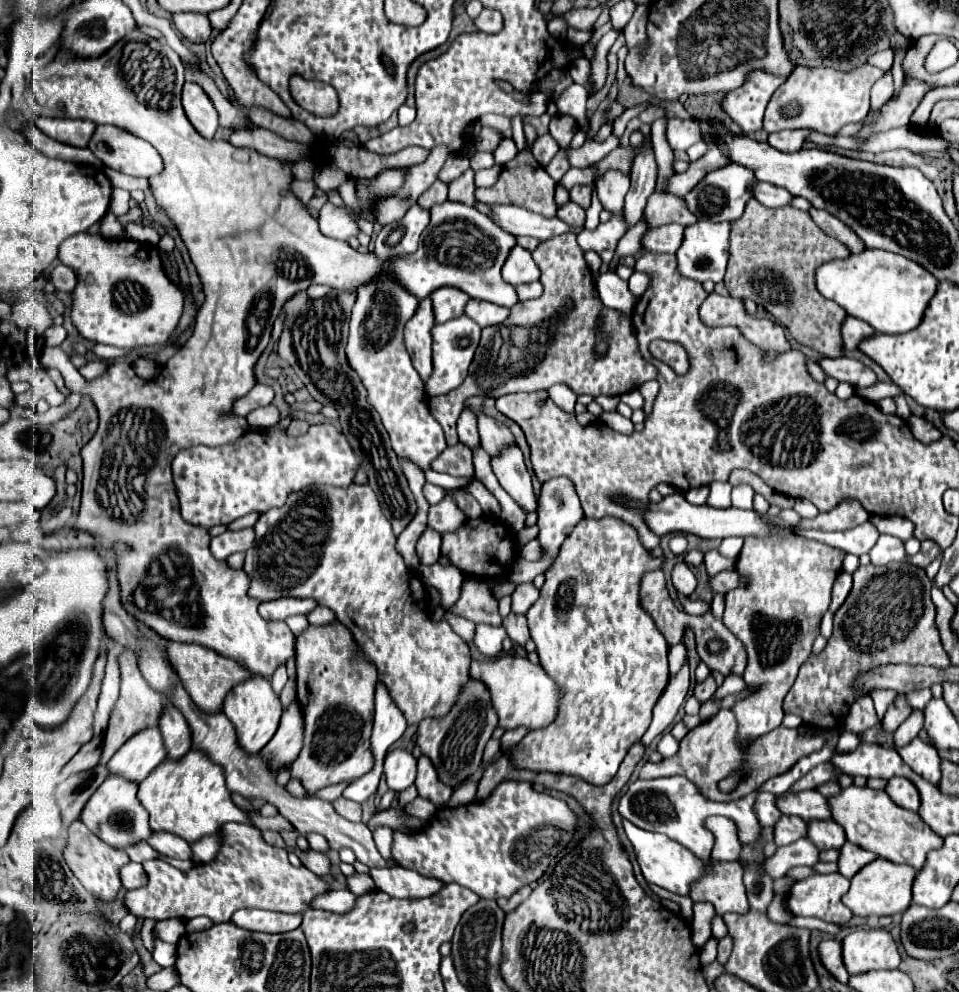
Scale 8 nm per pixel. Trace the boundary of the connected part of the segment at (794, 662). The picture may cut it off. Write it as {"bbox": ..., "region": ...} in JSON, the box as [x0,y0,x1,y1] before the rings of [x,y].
{"bbox":[723,500,869,750],"region":[[[841,500],[833,510],[829,512],[821,512],[815,518],[803,518],[799,522],[799,527],[788,525],[778,516],[768,517],[767,520],[776,526],[787,526],[791,528],[795,534],[781,538],[773,534],[765,538],[748,536],[745,538],[743,550],[741,550],[741,558],[737,558],[735,570],[737,574],[743,578],[743,584],[729,590],[725,594],[725,614],[723,614],[723,624],[729,628],[729,632],[733,632],[745,646],[747,650],[747,668],[745,668],[745,682],[747,682],[747,692],[745,698],[739,698],[731,712],[737,718],[737,746],[741,750],[747,750],[749,744],[755,738],[761,738],[763,734],[775,730],[781,720],[783,720],[783,698],[789,692],[789,688],[793,686],[797,672],[801,668],[801,664],[809,658],[811,654],[811,646],[815,642],[815,638],[819,636],[819,626],[821,626],[821,618],[827,612],[829,604],[831,604],[831,590],[833,590],[833,582],[837,578],[837,574],[843,568],[843,560],[847,556],[845,550],[839,548],[829,548],[825,543],[809,538],[802,528],[823,528],[823,530],[849,530],[855,528],[863,522],[869,520],[869,512],[863,508],[863,504],[859,500]]]}

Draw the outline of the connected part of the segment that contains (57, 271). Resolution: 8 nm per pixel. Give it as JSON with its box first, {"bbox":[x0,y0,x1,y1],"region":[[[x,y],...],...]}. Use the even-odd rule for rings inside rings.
{"bbox":[47,264,77,292],"region":[[[57,264],[57,266],[51,270],[47,282],[53,284],[55,290],[59,290],[59,292],[71,292],[71,290],[75,288],[77,278],[75,278],[75,272],[73,272],[69,266]]]}

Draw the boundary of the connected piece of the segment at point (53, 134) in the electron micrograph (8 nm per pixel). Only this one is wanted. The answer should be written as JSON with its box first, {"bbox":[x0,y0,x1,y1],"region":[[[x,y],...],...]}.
{"bbox":[35,116,95,148],"region":[[[37,116],[35,118],[37,128],[47,134],[49,138],[69,144],[69,146],[77,146],[77,148],[85,148],[95,132],[95,124],[89,120],[71,120],[71,118],[45,118],[45,116]]]}

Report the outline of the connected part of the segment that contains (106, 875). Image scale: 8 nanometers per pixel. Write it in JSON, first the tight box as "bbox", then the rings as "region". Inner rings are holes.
{"bbox":[63,820,131,902],"region":[[[75,820],[69,826],[69,840],[67,840],[67,846],[63,850],[63,856],[65,856],[65,862],[69,864],[71,872],[77,876],[77,880],[83,884],[83,888],[89,894],[93,894],[95,898],[99,898],[103,902],[113,902],[117,898],[119,890],[123,888],[121,878],[119,878],[119,870],[127,862],[131,862],[125,850],[111,848],[109,844],[97,840],[97,836],[93,836],[93,832],[89,832],[81,820]]]}

